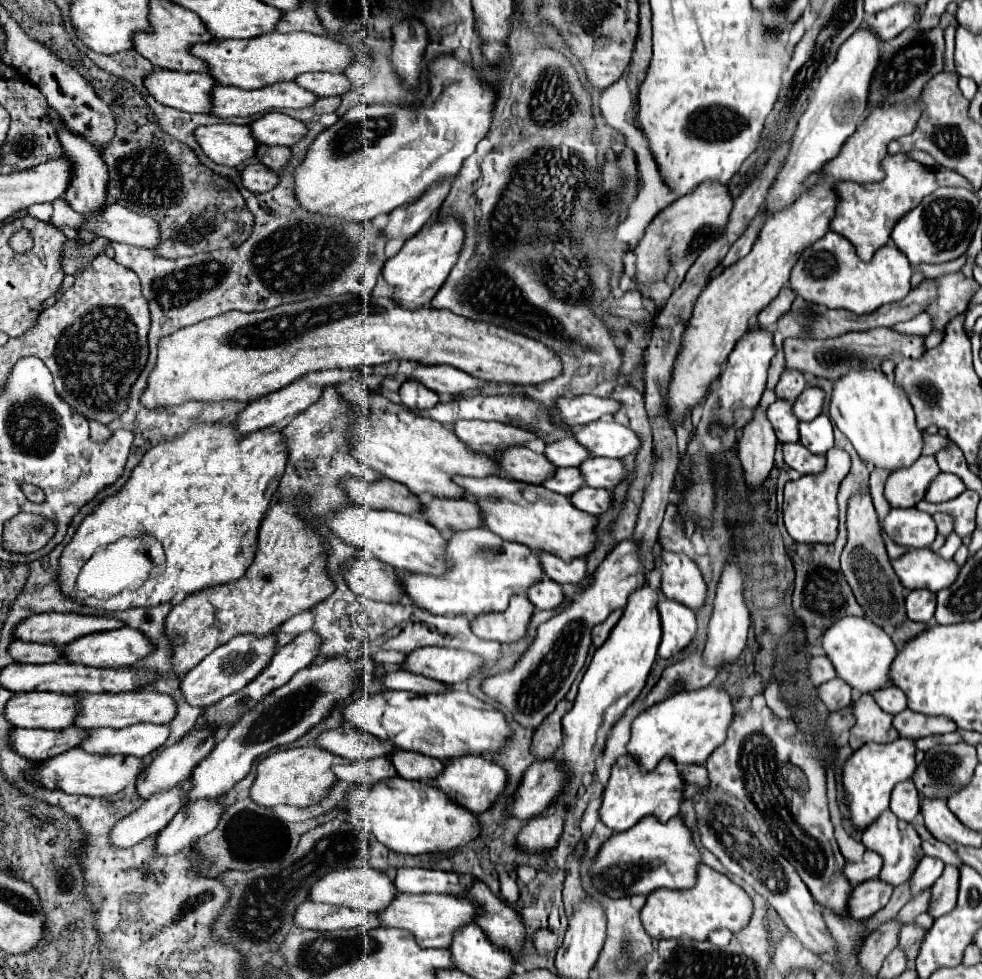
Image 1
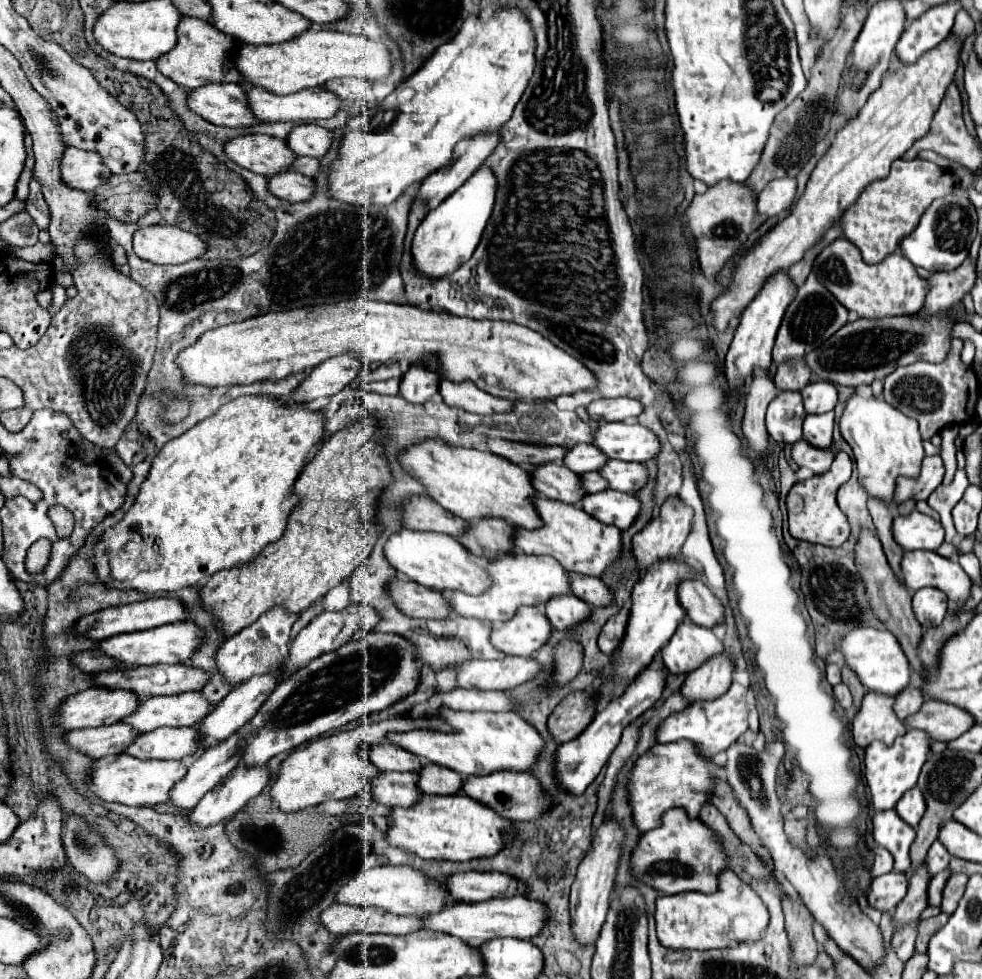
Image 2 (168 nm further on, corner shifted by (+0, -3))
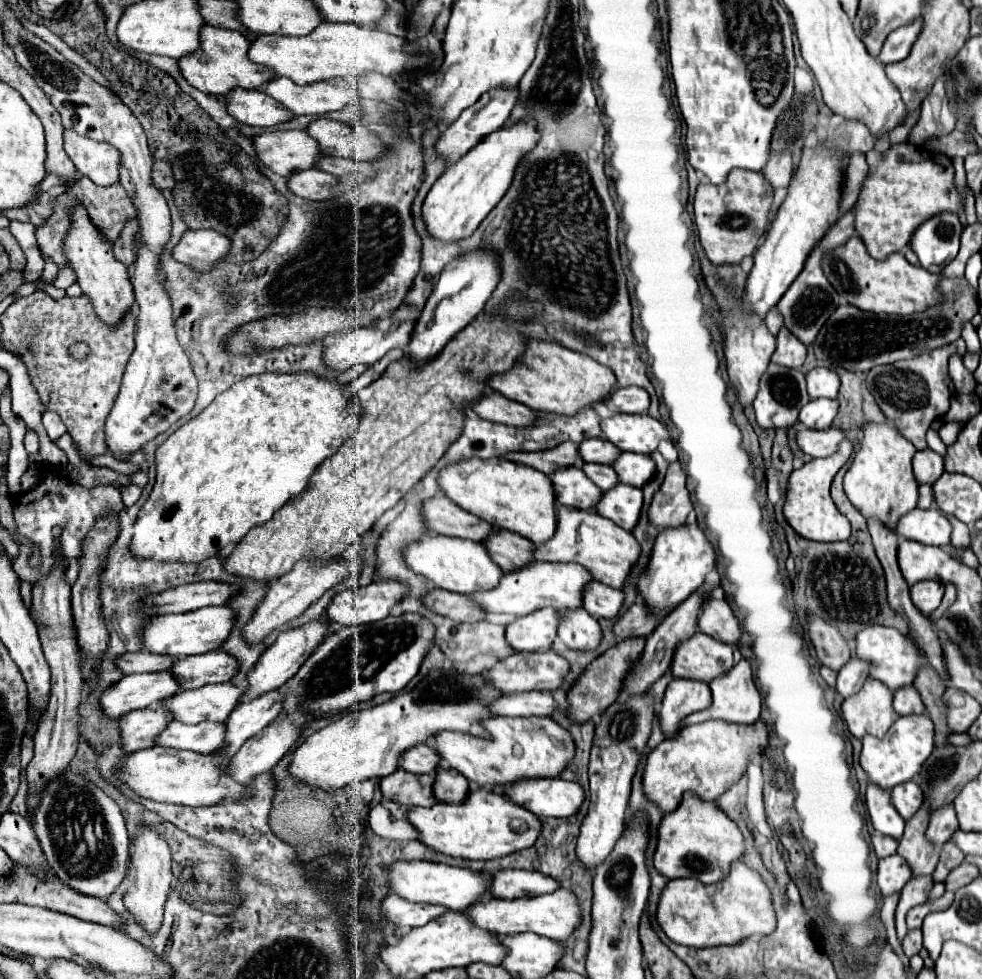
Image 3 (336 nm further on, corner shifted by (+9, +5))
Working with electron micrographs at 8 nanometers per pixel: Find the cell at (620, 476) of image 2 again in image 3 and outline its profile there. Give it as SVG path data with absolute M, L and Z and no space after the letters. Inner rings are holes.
M622 453L612 467L618 473L620 483L632 487L644 487L656 473L656 463L650 455Z

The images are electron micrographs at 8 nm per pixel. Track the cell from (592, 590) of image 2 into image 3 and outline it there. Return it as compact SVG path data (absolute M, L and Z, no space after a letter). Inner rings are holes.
M590 583L584 595L584 609L596 619L616 619L624 603L624 593L604 583Z

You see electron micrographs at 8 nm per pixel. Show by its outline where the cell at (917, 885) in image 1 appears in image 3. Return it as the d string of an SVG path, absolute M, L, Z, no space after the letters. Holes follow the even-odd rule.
M952 803L936 809L932 813L932 819L930 819L930 825L928 825L928 839L934 843L934 845L944 845L952 835L954 831L958 829L958 823L956 823L956 811L952 807Z

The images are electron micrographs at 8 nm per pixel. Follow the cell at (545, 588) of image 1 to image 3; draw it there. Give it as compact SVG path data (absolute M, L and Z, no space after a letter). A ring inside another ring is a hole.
M584 609L564 611L560 617L558 637L572 651L594 651L602 641L600 625Z

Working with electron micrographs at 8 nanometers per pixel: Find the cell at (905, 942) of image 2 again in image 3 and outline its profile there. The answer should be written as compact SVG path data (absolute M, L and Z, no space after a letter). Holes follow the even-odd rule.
M924 875L924 877L912 877L906 883L906 887L902 889L900 903L898 903L898 909L896 909L896 931L898 931L900 939L904 939L904 935L908 931L908 927L906 927L906 913L912 907L916 907L916 905L926 903L932 885L934 885L932 875Z

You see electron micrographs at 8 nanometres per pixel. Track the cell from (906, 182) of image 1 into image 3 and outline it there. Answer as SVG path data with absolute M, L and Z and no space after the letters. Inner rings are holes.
M900 143L900 145L890 145L890 149L884 153L872 149L866 153L866 159L870 165L870 173L868 173L868 179L864 181L858 203L854 207L856 207L856 231L860 233L862 241L868 247L868 253L874 259L882 261L888 255L904 249L910 243L916 227L920 227L920 223L924 223L926 219L932 219L932 215L940 215L940 213L958 215L960 213L962 197L954 183L954 167L952 167L950 157L942 153L926 151L912 143Z

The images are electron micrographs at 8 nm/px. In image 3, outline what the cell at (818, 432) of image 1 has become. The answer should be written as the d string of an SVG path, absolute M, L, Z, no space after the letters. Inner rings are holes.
M812 399L800 411L800 423L810 429L826 429L832 425L838 411L836 399Z

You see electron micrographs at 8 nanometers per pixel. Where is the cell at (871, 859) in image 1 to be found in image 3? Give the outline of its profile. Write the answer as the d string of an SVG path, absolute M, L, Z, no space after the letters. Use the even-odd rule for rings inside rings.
M876 833L876 835L872 835L872 847L874 847L878 859L882 859L882 857L888 857L888 855L894 855L896 853L898 841L896 839L888 839L886 835Z

